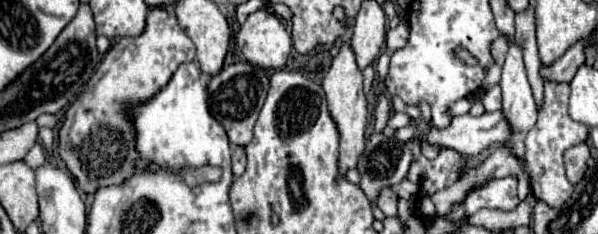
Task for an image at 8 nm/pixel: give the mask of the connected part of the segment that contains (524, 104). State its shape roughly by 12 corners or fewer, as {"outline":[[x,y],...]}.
{"outline":[[521,44],[509,46],[499,84],[513,128],[507,144],[523,158],[537,120]]}

